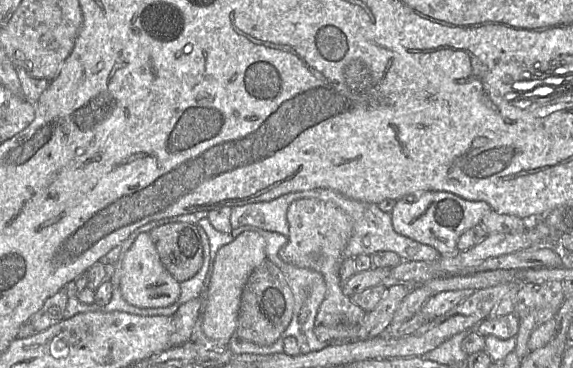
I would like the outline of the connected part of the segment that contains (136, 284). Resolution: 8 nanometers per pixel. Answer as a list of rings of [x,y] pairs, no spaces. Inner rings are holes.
[[[141,233],[126,252],[122,261],[121,294],[130,305],[138,308],[164,308],[174,304],[180,296],[180,284],[160,261],[149,233]]]

